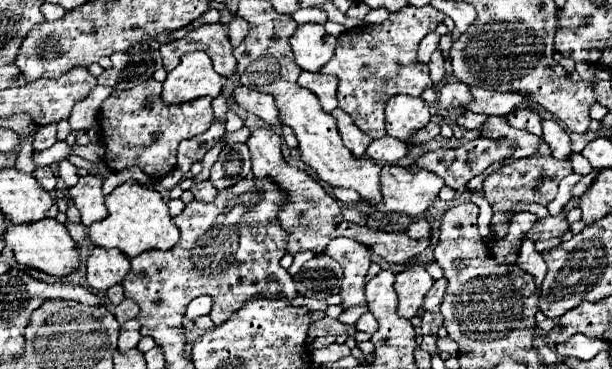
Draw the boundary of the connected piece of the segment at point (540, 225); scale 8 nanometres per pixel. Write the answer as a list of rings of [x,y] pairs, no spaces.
[[[571,199],[569,205],[565,205],[565,209],[557,215],[557,217],[545,217],[541,221],[535,223],[535,227],[525,235],[527,239],[531,241],[537,241],[537,239],[551,239],[551,237],[561,237],[567,229],[569,229],[569,223],[565,221],[565,213],[573,207],[579,205],[579,199]]]

